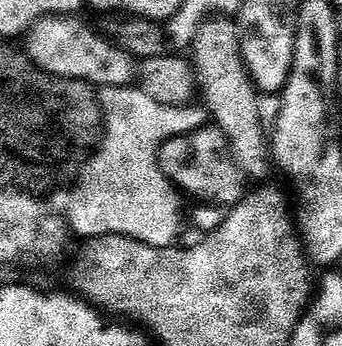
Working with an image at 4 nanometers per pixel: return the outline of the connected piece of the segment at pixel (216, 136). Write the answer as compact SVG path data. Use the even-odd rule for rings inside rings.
M203 125L174 135L158 150L160 169L181 192L188 191L210 205L233 205L242 200L244 176L238 170L224 133L217 125Z

